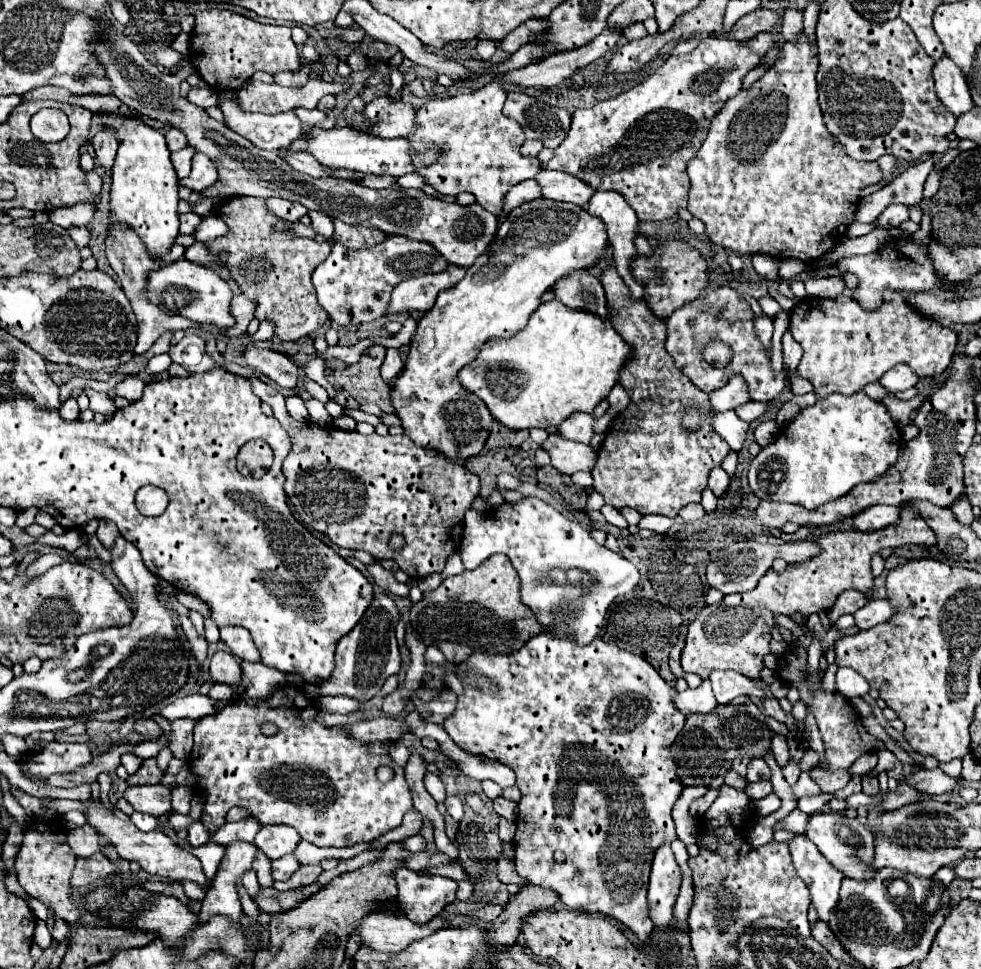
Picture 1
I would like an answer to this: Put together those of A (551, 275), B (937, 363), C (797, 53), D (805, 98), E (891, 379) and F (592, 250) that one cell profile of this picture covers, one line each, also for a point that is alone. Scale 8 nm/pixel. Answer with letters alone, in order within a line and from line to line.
A F
B
C D
E

